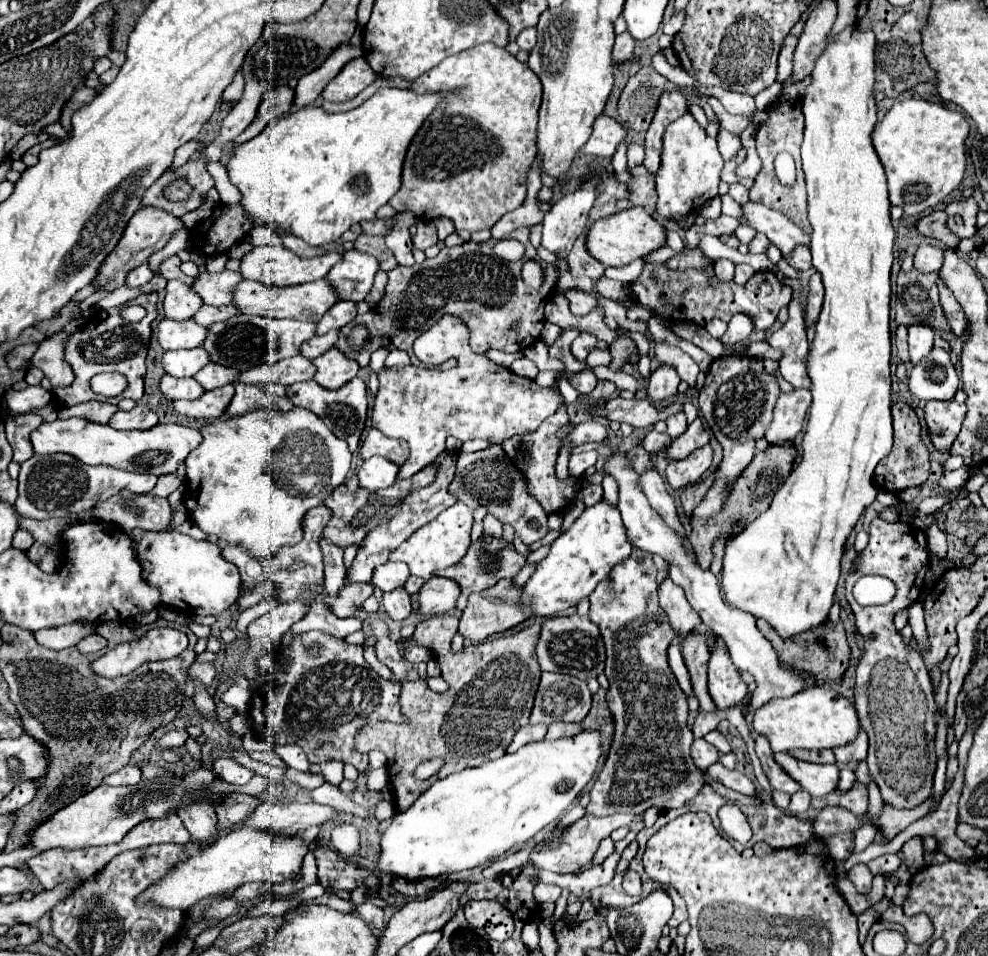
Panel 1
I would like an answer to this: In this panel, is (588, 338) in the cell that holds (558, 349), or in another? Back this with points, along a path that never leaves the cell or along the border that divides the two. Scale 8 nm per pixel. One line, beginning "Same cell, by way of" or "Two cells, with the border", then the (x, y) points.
Two cells, with the border (579, 332), (578, 337), (576, 337), (576, 339), (572, 341), (570, 351), (572, 352), (572, 355), (575, 357), (575, 359), (581, 362), (586, 362)

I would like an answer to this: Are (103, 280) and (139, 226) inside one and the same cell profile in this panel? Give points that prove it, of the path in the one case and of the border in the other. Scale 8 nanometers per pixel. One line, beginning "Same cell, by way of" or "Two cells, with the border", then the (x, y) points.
Same cell, by way of (142, 236)

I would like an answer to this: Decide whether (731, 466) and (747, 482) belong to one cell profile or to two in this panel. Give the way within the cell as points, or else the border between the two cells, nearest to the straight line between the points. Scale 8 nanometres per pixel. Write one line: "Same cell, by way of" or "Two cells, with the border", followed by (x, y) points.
Two cells, with the border (720, 511), (723, 509), (725, 498), (728, 497), (727, 485), (731, 485), (732, 481), (735, 481), (740, 476), (740, 473), (748, 468), (757, 452)

